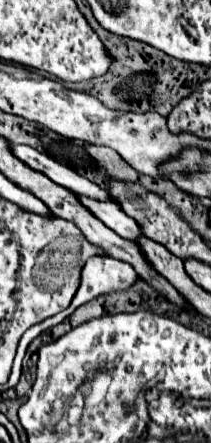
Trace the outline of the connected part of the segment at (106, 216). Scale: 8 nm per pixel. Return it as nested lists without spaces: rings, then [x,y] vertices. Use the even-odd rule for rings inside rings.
[[[76,193],[76,197],[94,217],[98,217],[106,227],[110,227],[120,237],[134,241],[134,237],[140,233],[138,225],[134,225],[134,221],[130,221],[130,217],[126,217],[126,213],[122,213],[122,209],[118,205],[114,205],[112,201],[98,201],[98,199],[92,199],[86,195],[78,195],[78,193]]]

